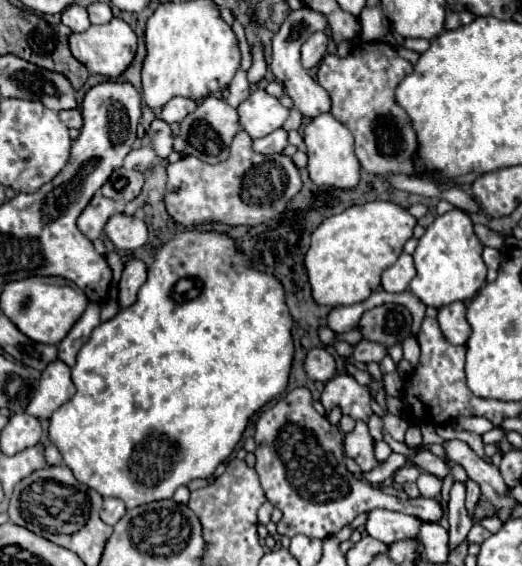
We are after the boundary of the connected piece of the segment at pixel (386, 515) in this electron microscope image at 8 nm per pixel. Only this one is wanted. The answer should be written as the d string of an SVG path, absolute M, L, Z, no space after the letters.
M373 509L369 513L369 521L367 521L365 529L373 539L379 539L379 541L391 545L395 541L419 539L421 523L423 523L421 519L399 513L399 511Z

